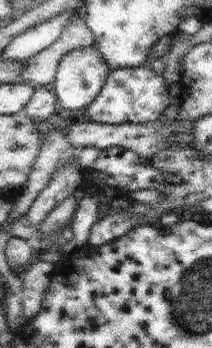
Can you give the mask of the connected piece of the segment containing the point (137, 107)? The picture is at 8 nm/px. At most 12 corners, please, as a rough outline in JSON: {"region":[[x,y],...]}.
{"region":[[149,65],[115,69],[94,122],[158,120],[172,93]]}

